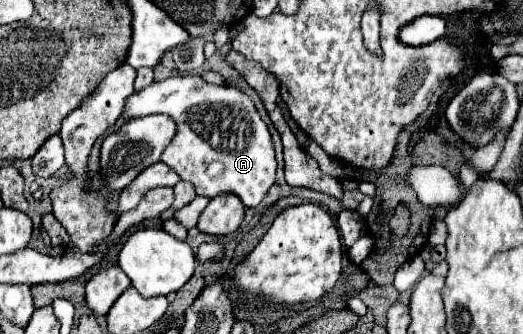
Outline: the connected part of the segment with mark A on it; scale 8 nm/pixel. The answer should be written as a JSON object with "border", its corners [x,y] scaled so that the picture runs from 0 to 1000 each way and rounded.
{"border":[[[337,225],[302,249],[294,243],[241,302],[237,350],[252,356],[287,338],[317,338],[340,368],[340,404],[325,428],[325,446],[310,458],[310,488],[329,500],[344,536],[367,548],[379,584],[413,590],[421,578],[447,578],[470,626],[501,608],[524,554],[524,428],[486,302],[470,278],[455,260],[394,249],[379,225]]]}

